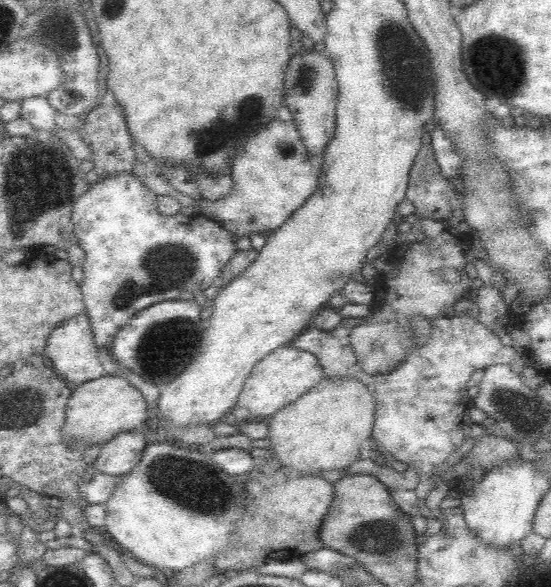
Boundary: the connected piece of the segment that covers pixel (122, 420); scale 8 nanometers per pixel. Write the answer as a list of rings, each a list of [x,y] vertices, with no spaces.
[[[106,374],[78,385],[68,398],[66,416],[61,428],[61,440],[66,444],[101,445],[122,431],[144,428],[147,404],[142,394],[120,376]]]

